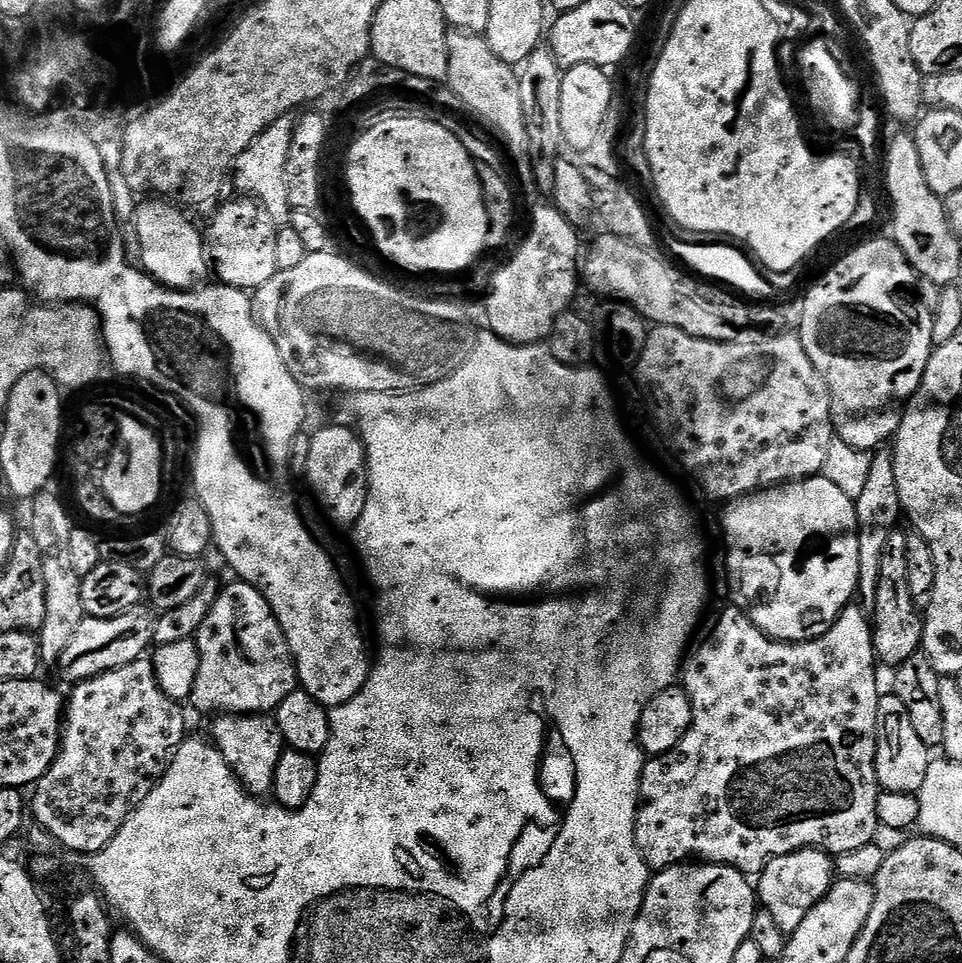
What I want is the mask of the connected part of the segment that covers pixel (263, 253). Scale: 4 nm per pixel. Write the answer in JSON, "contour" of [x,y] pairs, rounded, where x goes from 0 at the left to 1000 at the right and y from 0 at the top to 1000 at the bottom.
{"contour":[[[245,206],[242,212],[235,213],[221,226],[220,238],[214,241],[215,248],[218,250],[218,270],[222,275],[222,287],[226,287],[223,290],[228,294],[236,295],[239,299],[251,301],[265,301],[277,297],[277,293],[281,293],[281,289],[285,289],[288,283],[285,268],[288,240],[288,235],[281,226],[281,222],[277,222],[265,208]]]}

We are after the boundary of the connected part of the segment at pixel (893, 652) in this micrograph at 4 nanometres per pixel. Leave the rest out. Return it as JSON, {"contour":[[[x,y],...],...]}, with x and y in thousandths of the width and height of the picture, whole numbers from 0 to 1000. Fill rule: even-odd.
{"contour":[[[932,550],[927,553],[923,570],[917,584],[917,596],[911,625],[909,628],[909,651],[906,661],[911,679],[916,691],[927,690],[935,692],[947,681],[957,676],[960,668],[960,642],[957,632],[953,631],[950,621],[946,617],[946,604],[943,602],[942,593],[942,563],[944,557],[939,551]]]}

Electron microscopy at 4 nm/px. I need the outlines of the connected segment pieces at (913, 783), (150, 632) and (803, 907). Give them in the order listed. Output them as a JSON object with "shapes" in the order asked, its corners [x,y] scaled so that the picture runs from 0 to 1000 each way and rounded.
{"shapes":[[[[930,721],[916,722],[911,755],[911,811],[921,822],[955,823],[970,786],[946,750],[946,737]]],[[[150,629],[123,638],[123,642],[88,642],[81,654],[77,654],[77,663],[73,663],[72,670],[62,680],[60,697],[63,704],[71,712],[78,712],[107,698],[139,688],[159,672],[161,649],[162,640]]],[[[835,881],[798,894],[788,911],[788,935],[793,946],[798,947],[805,957],[809,957],[812,966],[822,970],[830,966],[830,962],[834,962],[834,953],[838,953],[848,938],[857,934],[866,917],[866,890],[860,885],[853,885],[851,881]]]]}

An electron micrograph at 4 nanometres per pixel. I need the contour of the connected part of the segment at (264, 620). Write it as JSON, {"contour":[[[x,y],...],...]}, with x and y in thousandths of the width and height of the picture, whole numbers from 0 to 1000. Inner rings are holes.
{"contour":[[[246,604],[230,610],[218,638],[214,638],[214,646],[210,646],[202,664],[206,671],[206,704],[198,731],[213,739],[216,746],[283,741],[297,721],[309,718],[308,690],[304,686],[299,664],[277,621],[262,606]]]}

